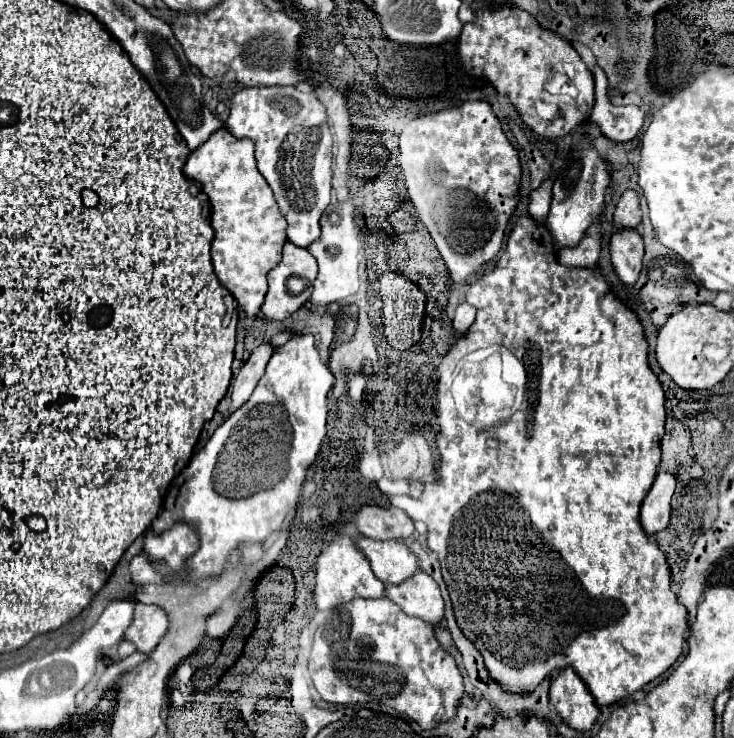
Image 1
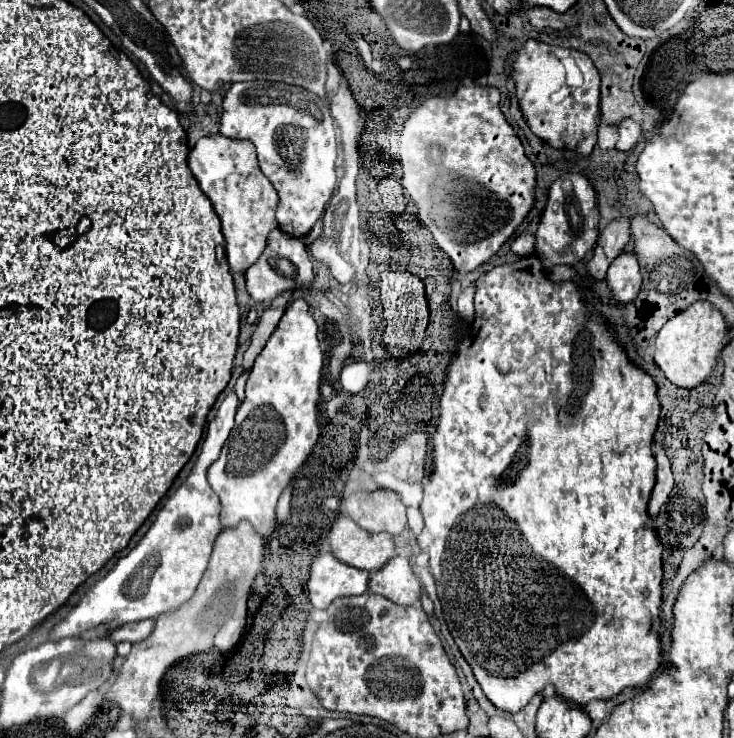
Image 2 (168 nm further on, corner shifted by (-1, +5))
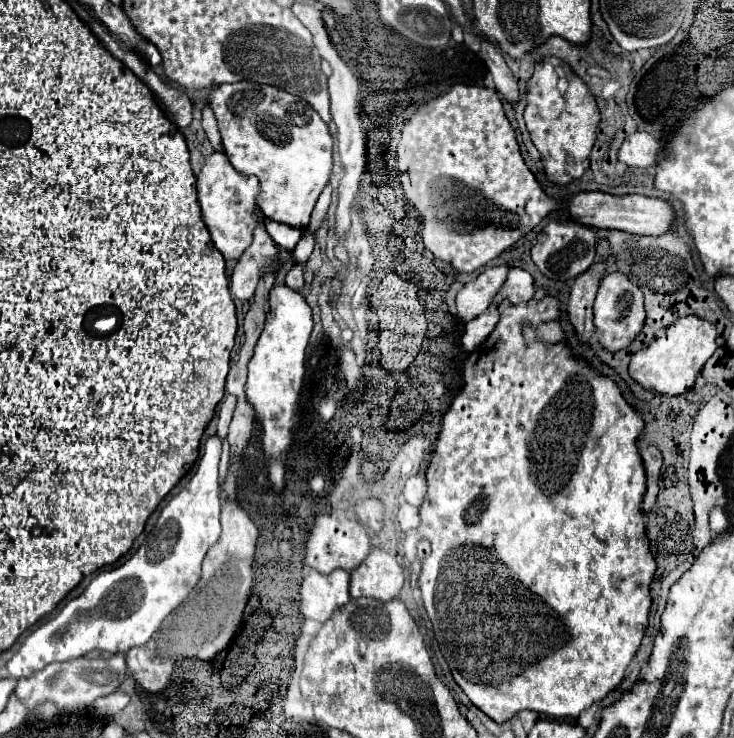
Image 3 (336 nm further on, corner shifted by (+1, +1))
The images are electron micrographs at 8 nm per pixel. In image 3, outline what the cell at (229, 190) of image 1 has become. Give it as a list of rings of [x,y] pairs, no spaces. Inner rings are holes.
[[[214,151],[210,157],[206,157],[202,173],[198,175],[198,201],[212,241],[224,259],[238,259],[252,243],[252,231],[258,221],[254,217],[256,191],[260,191],[258,179],[236,173],[224,153]]]

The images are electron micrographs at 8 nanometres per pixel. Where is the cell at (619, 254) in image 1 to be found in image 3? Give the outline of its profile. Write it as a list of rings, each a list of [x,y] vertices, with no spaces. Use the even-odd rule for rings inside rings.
[[[610,273],[600,281],[598,295],[594,301],[594,327],[600,333],[600,345],[602,349],[610,353],[618,353],[630,347],[630,343],[640,335],[644,327],[646,311],[644,311],[644,295],[642,291],[630,283],[630,279],[624,273]]]

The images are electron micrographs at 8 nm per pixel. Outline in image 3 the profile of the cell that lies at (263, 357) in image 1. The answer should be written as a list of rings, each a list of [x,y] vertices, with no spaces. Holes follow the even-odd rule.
[[[210,437],[198,471],[190,483],[168,501],[138,551],[124,565],[98,573],[82,595],[70,599],[56,617],[36,627],[8,661],[12,677],[30,677],[48,663],[78,659],[94,649],[126,653],[152,637],[164,617],[170,615],[194,589],[200,579],[202,559],[220,537],[220,451],[222,443],[218,437]]]

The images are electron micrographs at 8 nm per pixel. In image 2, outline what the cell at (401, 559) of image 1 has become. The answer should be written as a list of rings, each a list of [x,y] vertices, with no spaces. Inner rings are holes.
[[[338,517],[328,533],[330,549],[332,553],[358,569],[366,569],[370,573],[378,571],[378,567],[384,567],[394,555],[396,545],[392,535],[386,533],[368,533],[362,527],[358,527],[348,517]]]

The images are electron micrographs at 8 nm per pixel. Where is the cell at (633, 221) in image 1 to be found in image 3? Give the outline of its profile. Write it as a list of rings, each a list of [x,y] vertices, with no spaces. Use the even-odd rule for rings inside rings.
[[[594,263],[586,275],[580,275],[574,279],[572,283],[572,291],[570,291],[570,299],[566,305],[566,313],[568,313],[568,321],[574,327],[574,333],[578,337],[578,341],[584,345],[590,341],[592,331],[594,331],[594,323],[592,323],[592,303],[596,299],[596,291],[602,279],[602,273],[606,269],[606,263]]]

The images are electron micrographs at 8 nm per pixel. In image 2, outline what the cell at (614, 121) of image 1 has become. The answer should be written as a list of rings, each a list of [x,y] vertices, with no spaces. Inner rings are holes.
[[[622,119],[620,125],[618,125],[618,133],[620,133],[620,139],[616,143],[616,149],[620,151],[628,151],[636,145],[638,137],[640,137],[640,125],[634,121],[634,119]]]

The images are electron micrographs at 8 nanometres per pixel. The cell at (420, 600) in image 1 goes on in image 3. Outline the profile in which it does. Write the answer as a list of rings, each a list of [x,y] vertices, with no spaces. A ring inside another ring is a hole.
[[[372,549],[368,559],[350,573],[350,597],[370,597],[376,601],[392,601],[404,583],[404,571],[396,557],[382,549]]]

